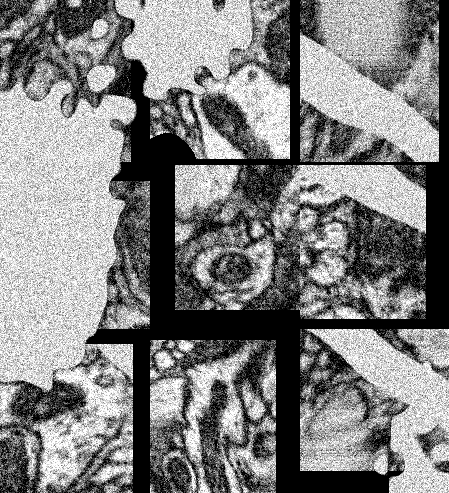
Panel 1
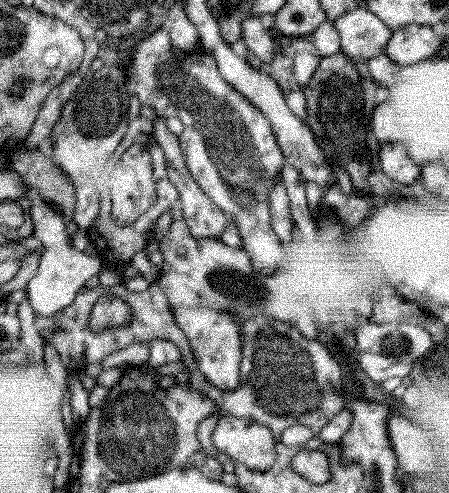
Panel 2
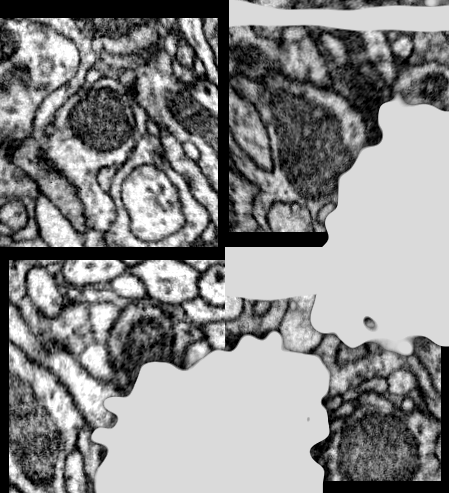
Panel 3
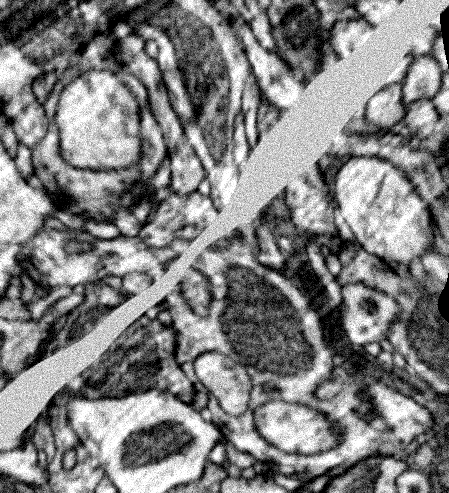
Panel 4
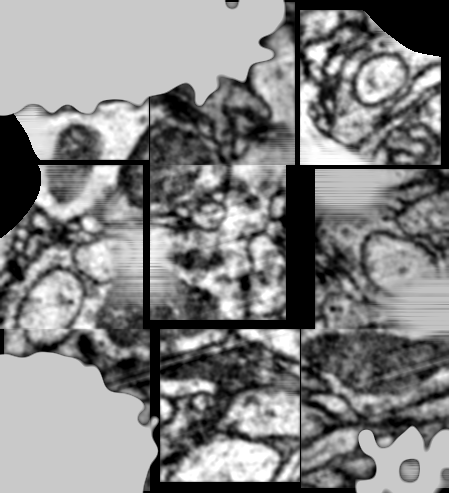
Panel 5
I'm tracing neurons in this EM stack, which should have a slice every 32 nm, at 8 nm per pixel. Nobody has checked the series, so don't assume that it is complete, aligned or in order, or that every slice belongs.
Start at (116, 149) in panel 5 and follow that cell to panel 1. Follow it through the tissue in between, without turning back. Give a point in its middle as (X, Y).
(247, 132)

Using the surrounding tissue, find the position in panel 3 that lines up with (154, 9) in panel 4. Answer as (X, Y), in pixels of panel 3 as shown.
(188, 113)

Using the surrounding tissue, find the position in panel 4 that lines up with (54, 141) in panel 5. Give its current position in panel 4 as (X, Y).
(144, 469)

